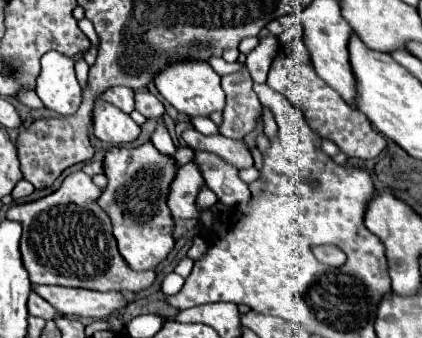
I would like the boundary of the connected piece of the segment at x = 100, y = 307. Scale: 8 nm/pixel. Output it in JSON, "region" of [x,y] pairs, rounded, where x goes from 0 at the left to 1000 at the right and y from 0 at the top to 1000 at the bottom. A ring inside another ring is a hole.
{"region":[[[81,846],[76,858],[137,917],[152,917],[156,935],[251,947],[261,929],[303,905],[303,888],[284,864],[218,864],[152,846]]]}

